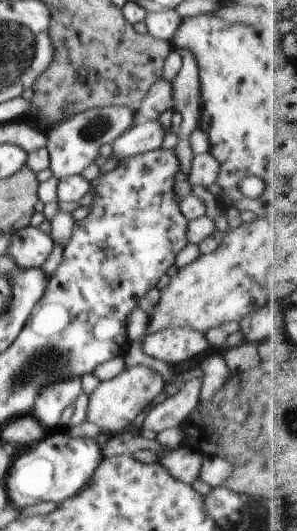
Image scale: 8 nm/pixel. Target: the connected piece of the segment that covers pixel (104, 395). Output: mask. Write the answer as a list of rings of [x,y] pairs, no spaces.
[[[144,365],[127,367],[116,378],[101,382],[89,395],[90,402],[85,419],[98,425],[101,431],[108,435],[123,432],[130,428],[140,412],[163,392],[165,383],[164,377],[150,367]]]

